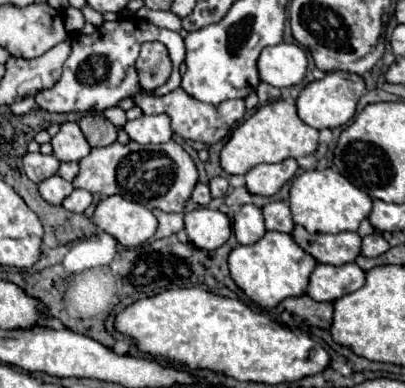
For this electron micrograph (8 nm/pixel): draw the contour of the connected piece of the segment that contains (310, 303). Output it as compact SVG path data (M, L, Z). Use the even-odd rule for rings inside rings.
M299 296L299 298L283 300L283 306L287 312L303 318L311 326L325 328L325 330L331 328L333 304L329 304L329 302L315 302L309 296Z

